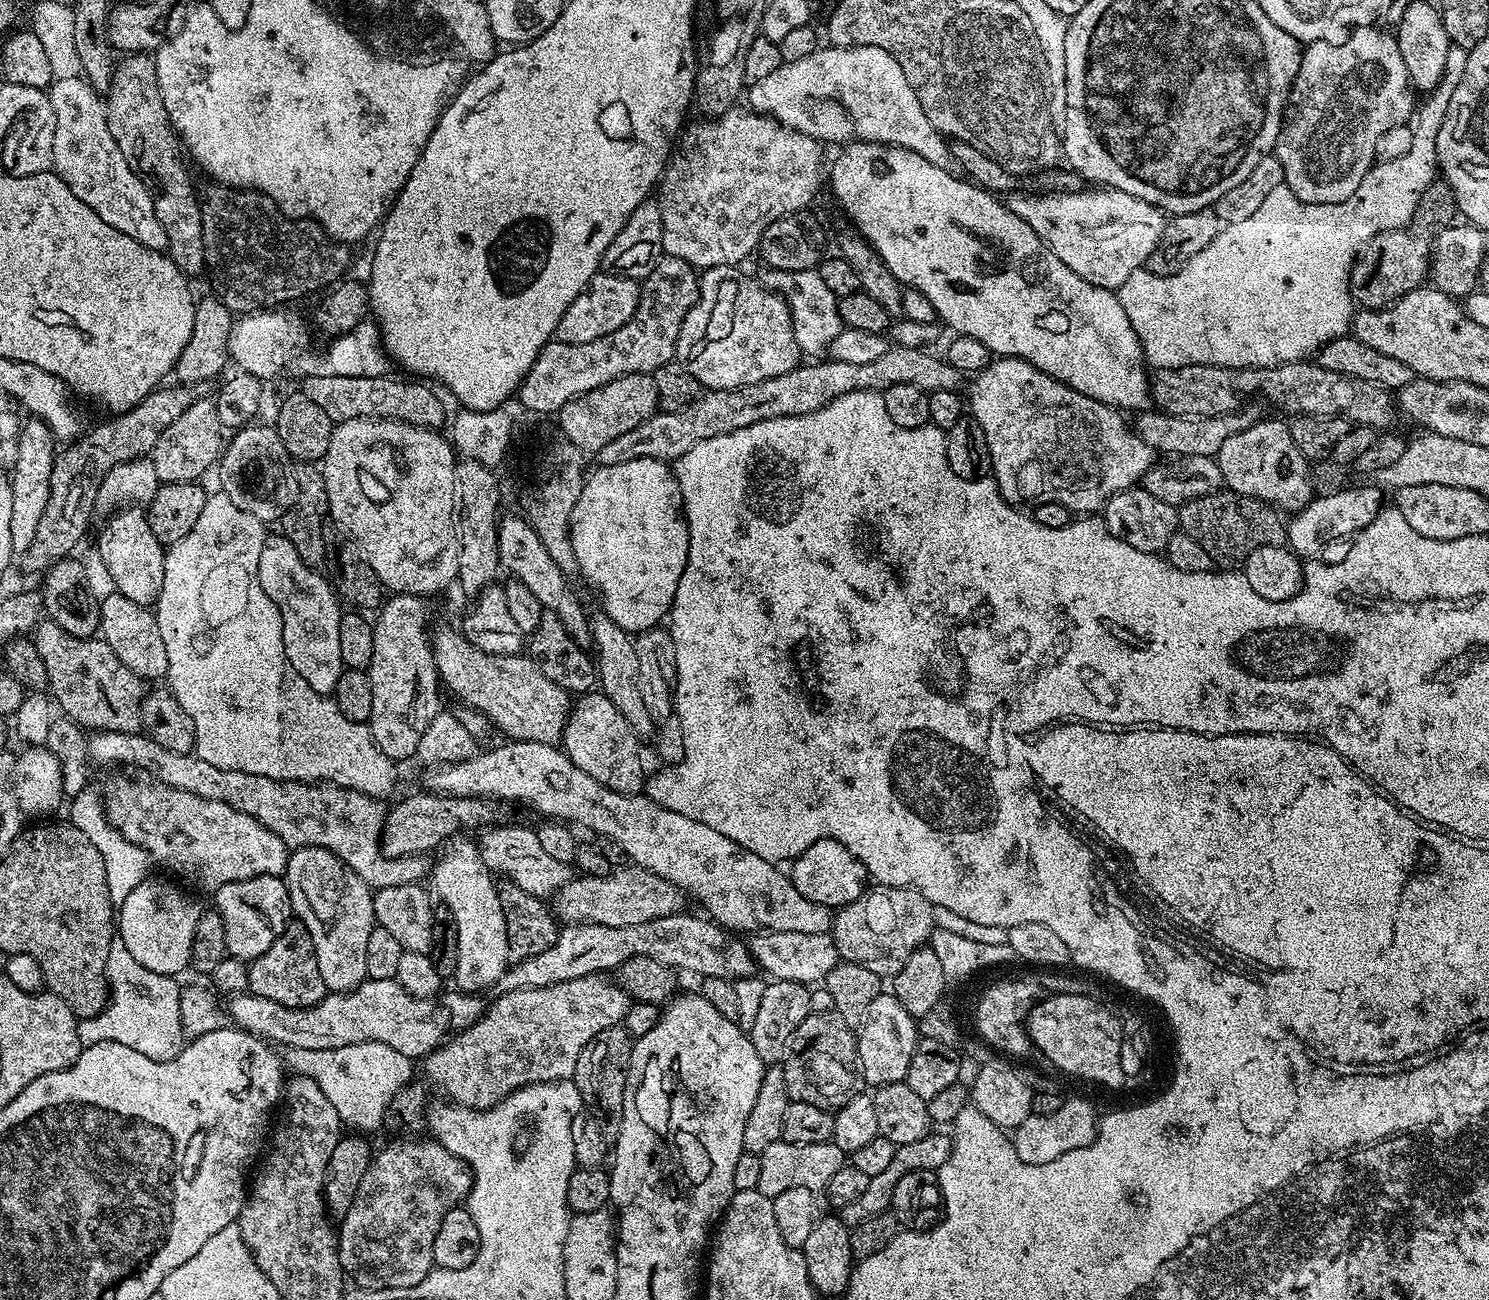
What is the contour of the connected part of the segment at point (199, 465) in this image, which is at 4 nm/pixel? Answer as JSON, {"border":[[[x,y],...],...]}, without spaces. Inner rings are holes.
{"border":[[[205,398],[186,406],[186,410],[182,410],[182,414],[178,414],[166,430],[162,430],[152,447],[150,458],[161,484],[190,484],[199,481],[200,475],[219,461],[225,447],[226,430],[222,422],[218,422],[216,401]]]}

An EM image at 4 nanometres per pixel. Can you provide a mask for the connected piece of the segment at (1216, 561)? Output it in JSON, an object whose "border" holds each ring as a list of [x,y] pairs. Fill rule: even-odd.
{"border":[[[1227,490],[1179,505],[1178,528],[1210,554],[1213,565],[1224,570],[1239,569],[1258,546],[1285,546],[1288,543],[1286,520],[1277,509],[1265,500]]]}

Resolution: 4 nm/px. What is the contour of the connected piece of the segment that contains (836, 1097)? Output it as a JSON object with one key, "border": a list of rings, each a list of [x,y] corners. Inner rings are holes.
{"border":[[[834,1010],[812,1011],[798,1026],[792,1047],[782,1065],[786,1074],[789,1100],[810,1102],[810,1106],[822,1106],[835,1110],[850,1097],[857,1095],[862,1077],[856,1054],[857,1033],[853,1025],[842,1019]]]}

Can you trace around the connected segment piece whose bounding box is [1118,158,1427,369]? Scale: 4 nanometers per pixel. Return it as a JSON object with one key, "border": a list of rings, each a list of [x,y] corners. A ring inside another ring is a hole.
{"border":[[[1400,158],[1400,168],[1383,168],[1379,162],[1373,163],[1372,171],[1366,174],[1368,179],[1368,192],[1360,192],[1360,200],[1352,200],[1352,208],[1339,208],[1337,204],[1307,204],[1299,200],[1292,191],[1289,190],[1287,184],[1283,183],[1277,186],[1274,190],[1270,190],[1270,194],[1262,201],[1262,206],[1258,206],[1258,211],[1250,218],[1246,218],[1246,222],[1234,222],[1233,224],[1225,224],[1219,229],[1216,237],[1201,253],[1194,254],[1191,263],[1181,269],[1180,272],[1172,276],[1155,276],[1147,270],[1141,270],[1130,274],[1130,278],[1126,278],[1126,282],[1118,290],[1120,301],[1122,302],[1122,310],[1126,310],[1126,318],[1130,318],[1130,326],[1134,326],[1134,334],[1138,334],[1140,345],[1144,351],[1144,359],[1153,369],[1157,368],[1177,368],[1178,366],[1194,366],[1195,364],[1209,364],[1210,366],[1218,366],[1219,368],[1273,368],[1279,364],[1293,364],[1296,360],[1307,361],[1309,357],[1320,351],[1321,348],[1327,346],[1331,340],[1336,340],[1340,336],[1349,335],[1354,319],[1354,301],[1352,298],[1352,265],[1356,262],[1356,257],[1364,251],[1364,246],[1371,242],[1374,236],[1377,236],[1380,231],[1390,231],[1395,228],[1400,228],[1400,216],[1408,216],[1408,208],[1404,206],[1406,202],[1414,202],[1410,200],[1412,196],[1416,196],[1416,192],[1422,193],[1422,190],[1427,190],[1424,186],[1424,180],[1420,178],[1422,170],[1416,166],[1410,166],[1406,160]]]}

